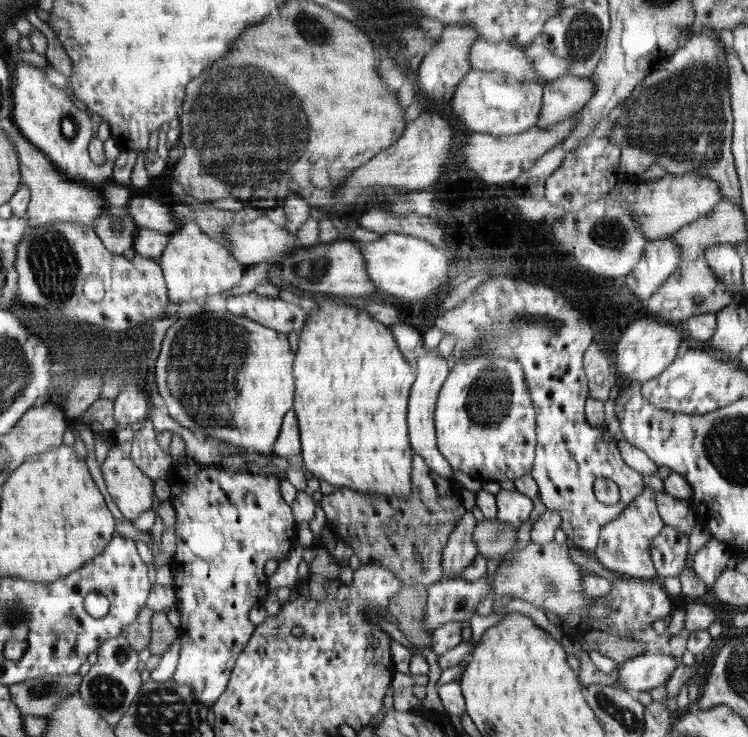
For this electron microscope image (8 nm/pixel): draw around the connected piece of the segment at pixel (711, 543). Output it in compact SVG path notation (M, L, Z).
M710 537L708 543L700 548L694 556L692 566L696 575L710 589L720 574L727 569L727 562L732 556L732 551L723 544L724 541Z

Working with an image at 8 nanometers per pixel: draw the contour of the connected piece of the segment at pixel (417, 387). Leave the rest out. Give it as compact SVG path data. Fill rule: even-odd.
M438 348L423 350L418 357L418 378L413 383L408 406L408 428L410 432L410 444L413 444L415 454L422 456L422 458L426 460L426 464L428 464L438 476L453 481L452 476L454 476L454 472L452 472L452 465L448 464L446 457L442 455L442 452L437 447L437 431L434 422L439 391L445 384L446 376L449 376L448 366L446 366L447 362L444 362L444 359L445 358L440 358Z

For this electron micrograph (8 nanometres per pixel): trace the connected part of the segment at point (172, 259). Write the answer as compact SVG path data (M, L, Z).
M190 221L174 232L161 254L159 264L162 268L169 302L197 302L204 308L206 300L216 294L224 294L238 286L244 270L236 262L233 253L213 237L198 227L198 223Z

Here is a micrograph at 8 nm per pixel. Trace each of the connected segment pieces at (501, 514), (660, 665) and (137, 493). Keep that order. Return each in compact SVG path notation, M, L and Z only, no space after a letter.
M500 489L497 494L497 516L498 520L512 524L519 528L530 518L532 512L532 500L518 490Z
M645 652L618 664L618 686L624 691L649 692L664 686L673 670L677 670L671 654Z
M116 444L106 455L101 466L101 472L112 500L116 502L118 510L125 519L133 521L142 512L146 512L146 510L150 510L154 506L154 479L144 476L142 470L134 464L134 461L120 450L119 444Z

